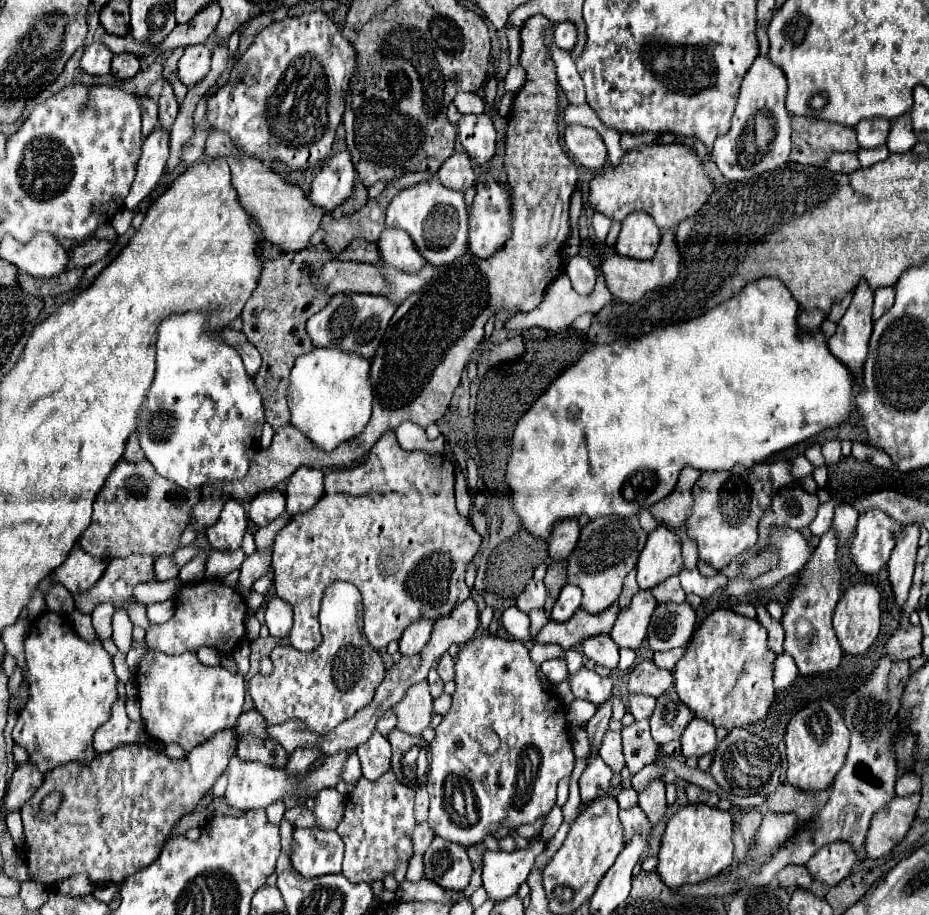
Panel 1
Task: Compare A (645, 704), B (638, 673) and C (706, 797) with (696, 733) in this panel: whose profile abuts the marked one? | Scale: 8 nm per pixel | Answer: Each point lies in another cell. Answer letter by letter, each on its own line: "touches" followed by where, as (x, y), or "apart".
A: apart
B: apart
C: apart

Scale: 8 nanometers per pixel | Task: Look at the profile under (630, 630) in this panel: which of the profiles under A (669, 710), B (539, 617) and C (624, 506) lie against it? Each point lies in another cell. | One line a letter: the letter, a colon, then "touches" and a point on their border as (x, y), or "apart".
A: apart
B: apart
C: apart

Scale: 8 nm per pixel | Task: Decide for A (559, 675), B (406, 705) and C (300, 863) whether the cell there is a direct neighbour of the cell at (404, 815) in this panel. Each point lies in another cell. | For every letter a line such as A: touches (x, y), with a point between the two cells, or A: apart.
A: apart
B: apart
C: touches (343, 849)

